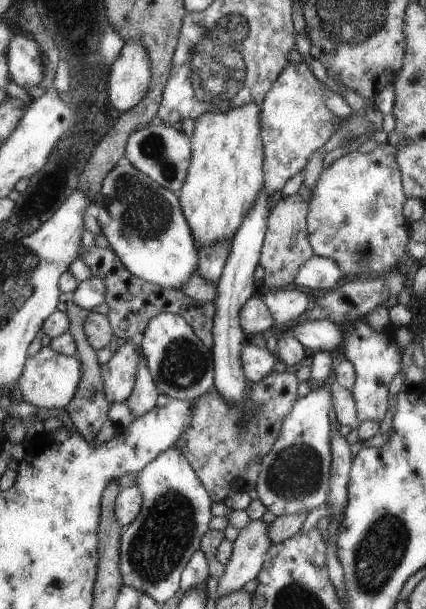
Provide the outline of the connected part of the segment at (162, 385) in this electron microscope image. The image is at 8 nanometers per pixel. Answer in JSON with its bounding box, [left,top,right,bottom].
[139,312,214,401]

